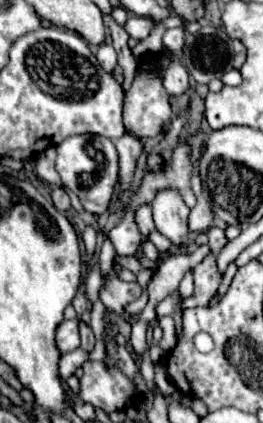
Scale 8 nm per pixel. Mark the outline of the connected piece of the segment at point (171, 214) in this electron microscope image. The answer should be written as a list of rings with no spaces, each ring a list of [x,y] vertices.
[[[164,189],[156,193],[152,201],[156,229],[166,235],[174,245],[188,241],[188,213],[190,209],[182,201],[176,189]]]

